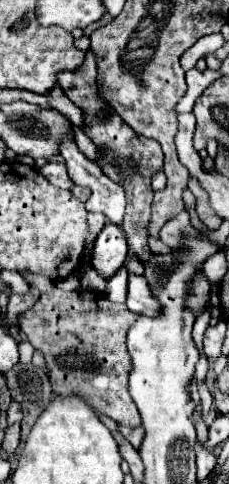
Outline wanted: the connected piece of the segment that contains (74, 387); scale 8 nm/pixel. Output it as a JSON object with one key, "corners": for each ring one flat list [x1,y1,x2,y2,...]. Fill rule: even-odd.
{"corners":[[87,289,53,291,25,311,17,325,27,335,27,341,43,353,49,367,53,393,79,393,95,411,111,417,125,427,139,427,141,415,129,395,129,371,133,369,127,351,127,333,139,315,131,313,125,303,113,303,105,295]]}

